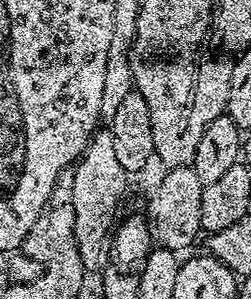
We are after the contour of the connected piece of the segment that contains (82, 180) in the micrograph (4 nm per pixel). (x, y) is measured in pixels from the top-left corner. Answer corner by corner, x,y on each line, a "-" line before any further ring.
101,128
95,132
74,170
69,198
69,205
74,210
74,240
78,245
78,251
81,252
84,269
99,270
107,264
105,262
107,254
109,258
108,240
114,231
117,208
129,182
129,175
118,163
114,152
110,129

